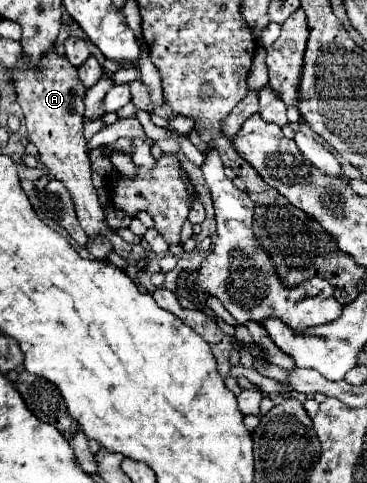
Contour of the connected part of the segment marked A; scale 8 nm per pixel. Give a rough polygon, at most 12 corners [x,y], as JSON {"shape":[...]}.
{"shape":[[22,65],[16,95],[48,173],[90,239],[110,231],[92,185],[76,67]]}

